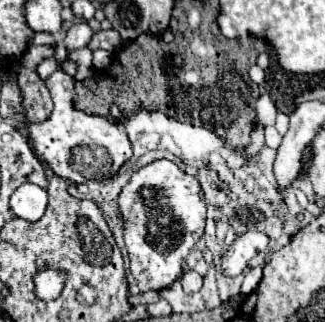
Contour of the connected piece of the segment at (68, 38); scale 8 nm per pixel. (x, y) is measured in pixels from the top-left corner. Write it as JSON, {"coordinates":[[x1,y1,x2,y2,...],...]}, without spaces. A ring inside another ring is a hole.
{"coordinates":[[78,22,74,24,66,34,62,34,56,42,56,60,58,62,64,62,66,56,64,56,64,48,72,50,72,48,82,48,90,42,92,38,92,28,86,24,86,22]]}

